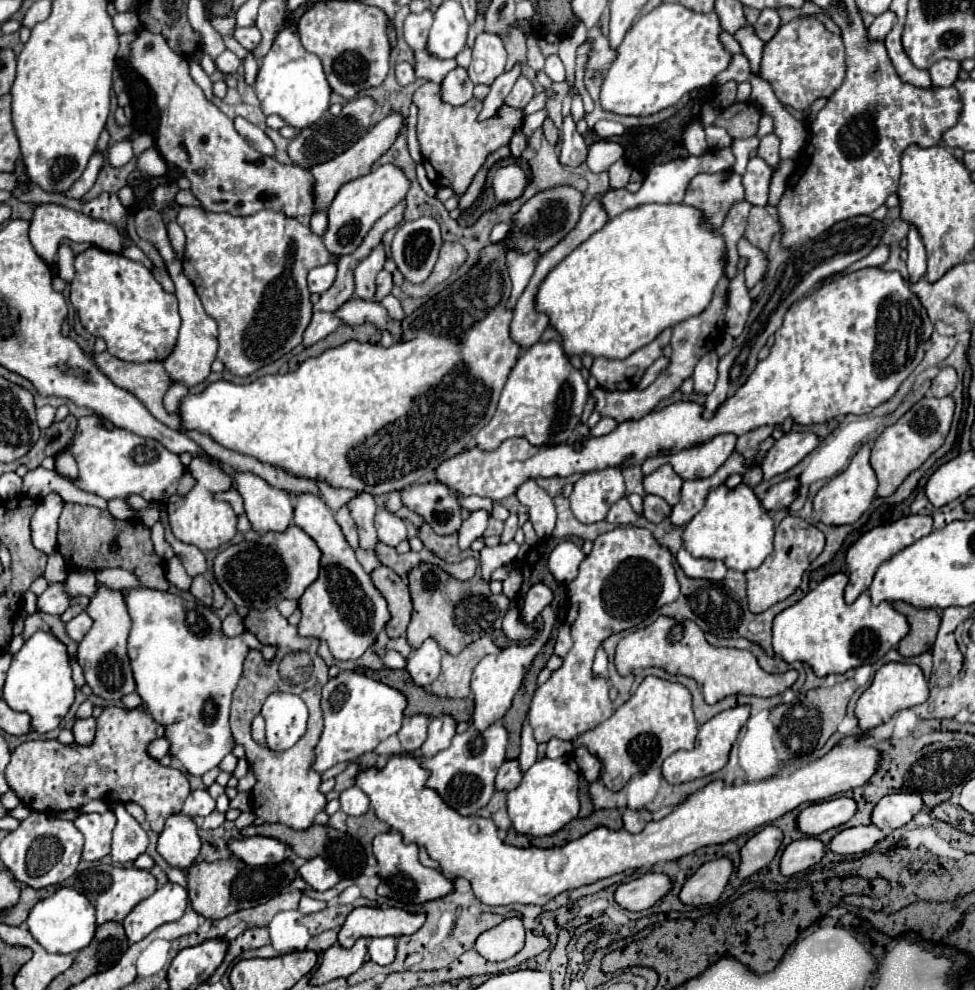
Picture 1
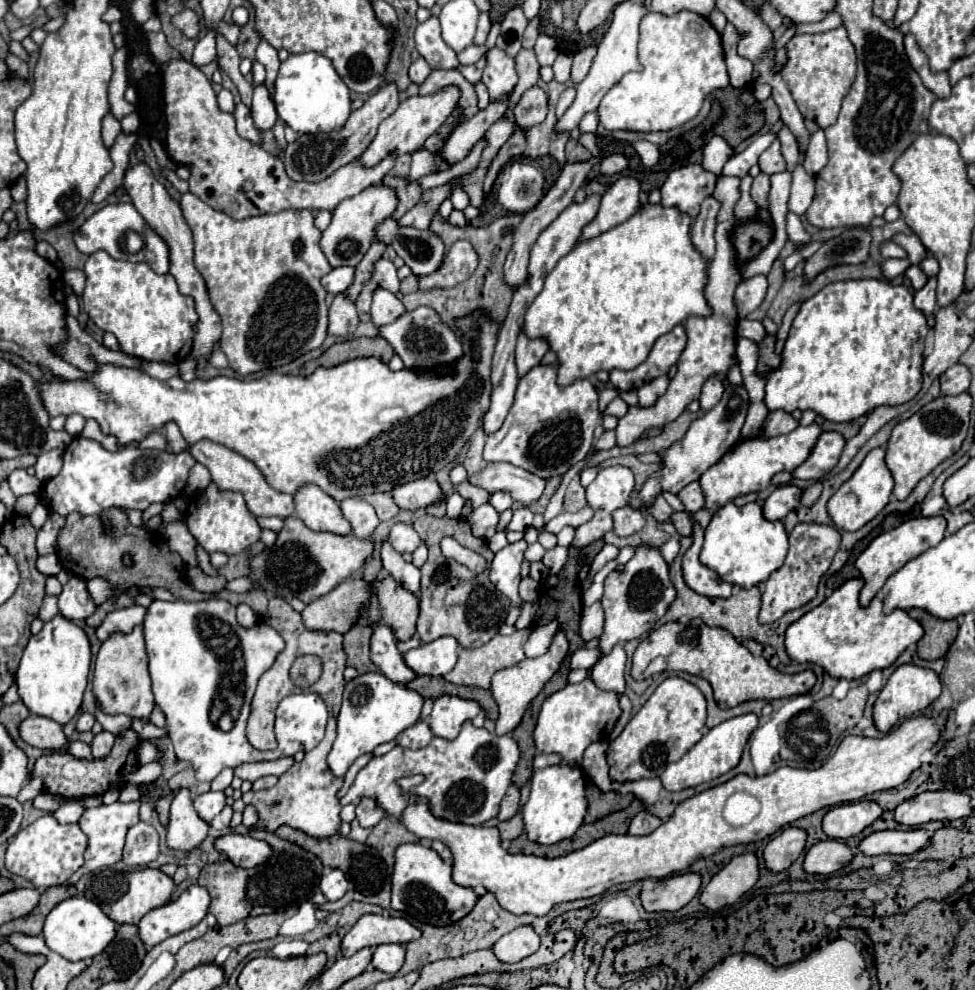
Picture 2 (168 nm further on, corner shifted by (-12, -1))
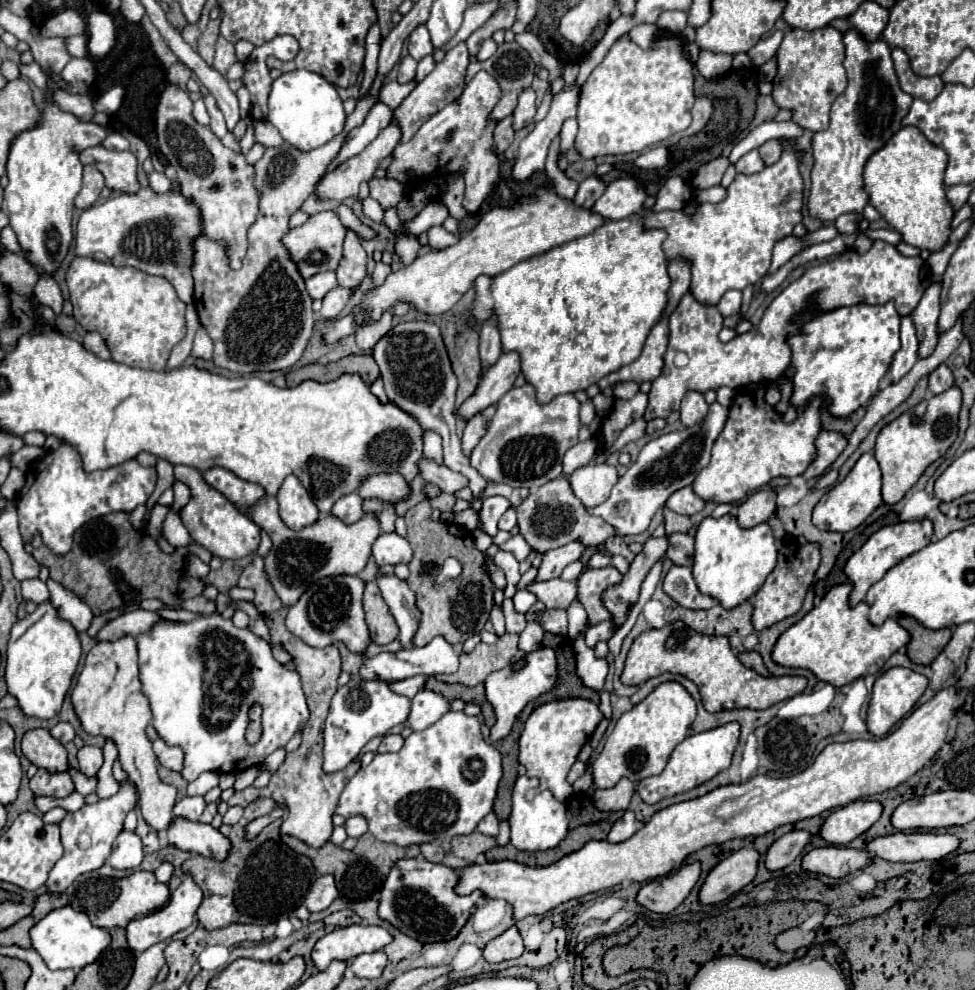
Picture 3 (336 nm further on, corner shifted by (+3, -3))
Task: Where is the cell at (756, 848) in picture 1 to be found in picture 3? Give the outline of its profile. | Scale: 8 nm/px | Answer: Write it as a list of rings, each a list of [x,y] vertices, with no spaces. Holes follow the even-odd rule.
[[[792,830],[784,836],[780,836],[764,854],[764,866],[768,870],[782,870],[788,866],[808,844],[808,832],[806,830]]]

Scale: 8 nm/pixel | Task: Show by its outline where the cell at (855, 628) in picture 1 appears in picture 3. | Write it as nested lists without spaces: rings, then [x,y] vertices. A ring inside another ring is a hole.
[[[850,582],[834,586],[818,606],[814,606],[804,618],[782,632],[772,650],[772,660],[780,666],[812,670],[818,680],[828,682],[836,688],[850,684],[856,678],[878,674],[886,660],[908,644],[910,634],[892,618],[888,618],[880,626],[870,624],[866,602],[860,602],[854,608],[848,606],[850,590]]]

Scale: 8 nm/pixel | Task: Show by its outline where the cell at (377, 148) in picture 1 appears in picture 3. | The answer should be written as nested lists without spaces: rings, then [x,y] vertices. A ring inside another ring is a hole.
[[[466,42],[456,44],[452,50],[446,52],[444,60],[436,64],[436,68],[410,92],[408,98],[402,100],[402,104],[398,108],[392,110],[392,122],[400,128],[402,138],[400,142],[408,142],[418,128],[436,112],[440,112],[444,106],[448,106],[450,102],[454,102],[454,98],[458,98],[462,94],[464,88],[464,76],[466,76],[466,66],[468,66],[470,58],[468,58],[468,48]]]

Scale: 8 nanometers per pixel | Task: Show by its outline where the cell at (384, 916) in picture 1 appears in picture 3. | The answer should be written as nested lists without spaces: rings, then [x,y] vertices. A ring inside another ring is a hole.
[[[350,924],[320,938],[312,950],[312,960],[320,970],[324,970],[332,960],[350,960],[364,952],[376,952],[392,940],[392,934],[382,926]]]

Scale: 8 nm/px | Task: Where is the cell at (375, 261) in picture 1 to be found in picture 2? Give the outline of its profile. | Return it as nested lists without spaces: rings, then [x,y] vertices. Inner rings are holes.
[[[383,288],[375,290],[373,304],[371,304],[371,322],[375,328],[395,322],[403,312],[405,312],[405,306],[401,304],[401,300],[397,300],[393,292],[387,292]]]

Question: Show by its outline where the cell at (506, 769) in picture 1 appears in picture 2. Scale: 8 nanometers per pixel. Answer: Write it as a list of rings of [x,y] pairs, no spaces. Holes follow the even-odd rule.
[[[511,786],[507,790],[507,796],[503,798],[503,804],[501,804],[501,810],[499,810],[499,816],[497,820],[511,820],[519,808],[519,788],[517,786]]]

